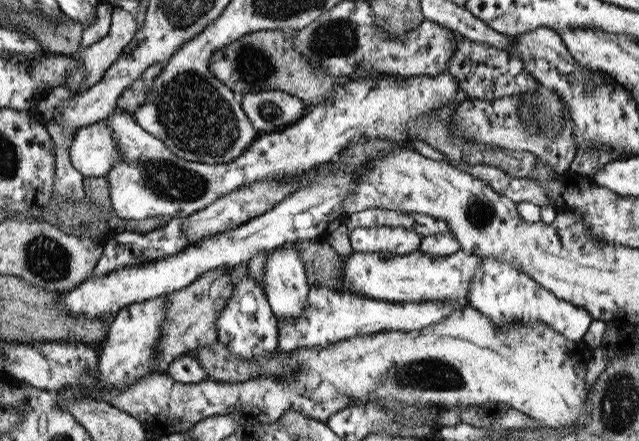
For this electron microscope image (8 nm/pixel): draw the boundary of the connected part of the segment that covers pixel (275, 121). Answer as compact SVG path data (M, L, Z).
M278 89L247 93L239 100L244 113L260 134L281 132L305 112L305 103L301 99Z

